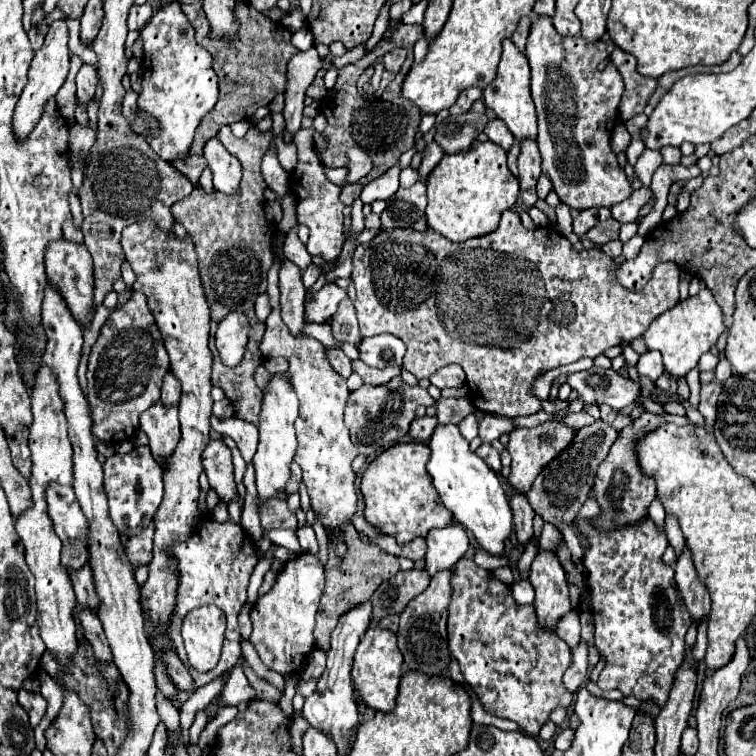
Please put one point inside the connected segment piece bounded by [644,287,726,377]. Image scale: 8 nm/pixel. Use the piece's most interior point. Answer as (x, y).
(691, 327)

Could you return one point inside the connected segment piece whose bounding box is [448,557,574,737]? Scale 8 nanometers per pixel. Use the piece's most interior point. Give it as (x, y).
(517, 672)

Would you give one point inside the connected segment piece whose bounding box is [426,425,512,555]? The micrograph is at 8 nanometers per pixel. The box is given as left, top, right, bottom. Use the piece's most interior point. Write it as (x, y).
(470, 490)

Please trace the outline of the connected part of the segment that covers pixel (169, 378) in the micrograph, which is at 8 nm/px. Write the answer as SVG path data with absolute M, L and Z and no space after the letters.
M168 371L164 375L164 383L162 383L162 403L178 403L180 401L180 381L174 377L172 371Z

